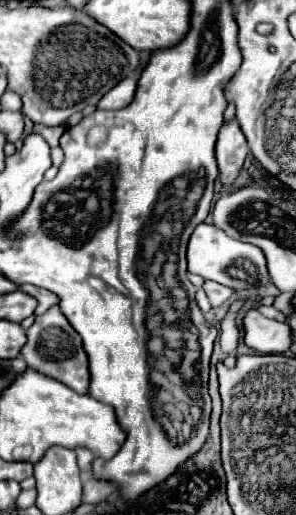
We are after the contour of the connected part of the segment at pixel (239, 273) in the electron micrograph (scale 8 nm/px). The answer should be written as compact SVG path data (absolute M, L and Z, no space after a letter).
M207 223L197 225L189 237L187 269L189 269L189 273L201 275L203 279L209 279L209 281L217 281L235 291L253 289L253 287L269 283L269 273L267 273L265 257L263 257L261 249L255 249L255 245L247 245L243 241L235 241L235 239L227 237L221 229L215 229L213 225L207 225Z

